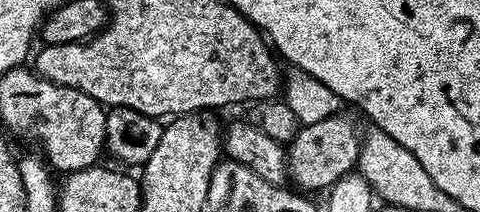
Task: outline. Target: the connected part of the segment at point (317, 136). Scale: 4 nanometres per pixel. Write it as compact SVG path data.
M345 115L328 116L323 118L323 122L302 126L293 141L287 145L288 179L294 180L298 189L309 194L314 194L320 188L328 190L335 182L339 182L339 178L349 175L357 168L363 136L362 133L357 133L356 122Z

